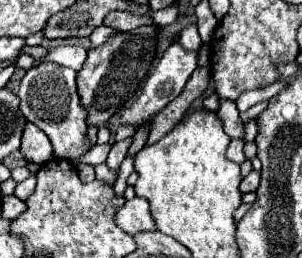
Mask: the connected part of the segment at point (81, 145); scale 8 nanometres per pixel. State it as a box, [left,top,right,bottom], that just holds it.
[18,61,92,161]

